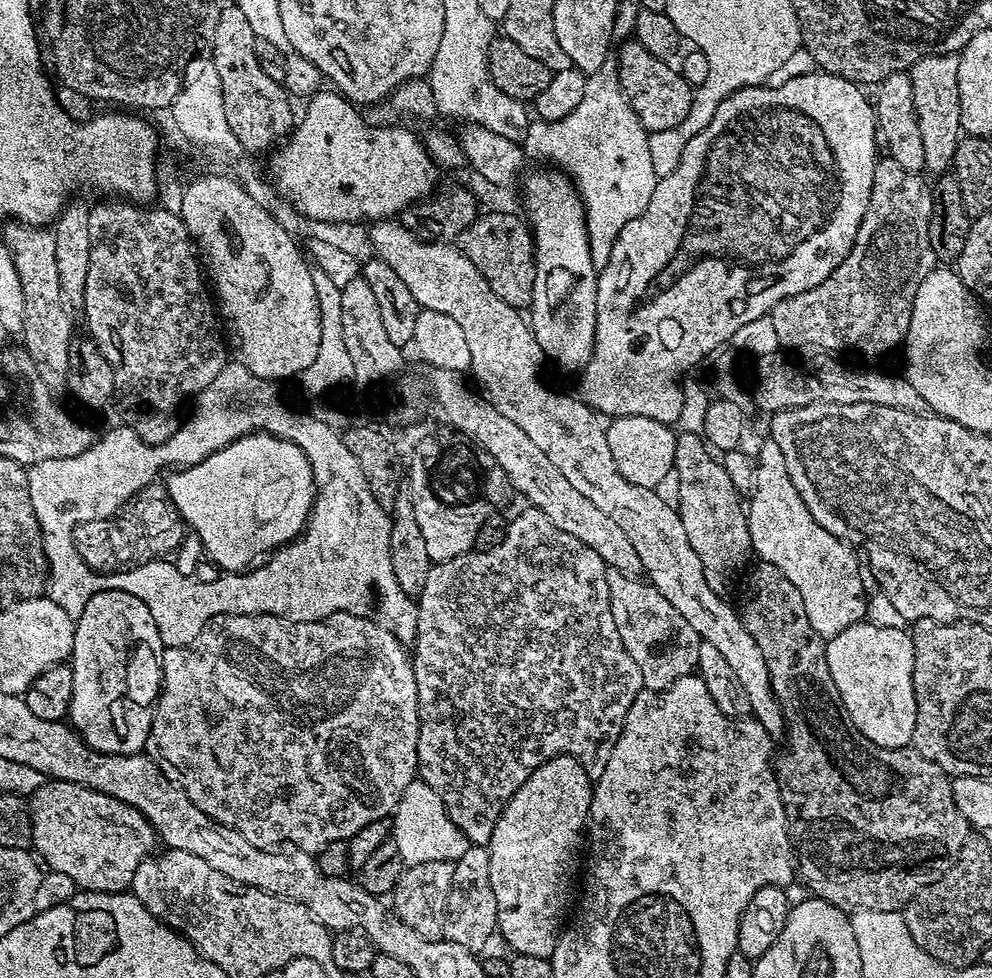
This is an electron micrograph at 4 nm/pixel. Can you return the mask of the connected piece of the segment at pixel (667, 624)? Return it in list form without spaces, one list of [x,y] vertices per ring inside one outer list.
[[[609,568],[606,580],[610,586],[610,610],[614,610],[614,626],[618,626],[618,638],[626,646],[626,654],[634,658],[638,670],[642,670],[645,689],[649,692],[666,690],[675,680],[686,678],[697,671],[700,636],[676,615],[674,606],[658,594],[652,584],[635,576],[627,576]]]

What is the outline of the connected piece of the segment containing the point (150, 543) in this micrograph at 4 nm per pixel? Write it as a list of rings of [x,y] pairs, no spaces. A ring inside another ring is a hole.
[[[150,482],[146,486],[139,486],[130,494],[119,496],[119,505],[116,510],[111,513],[102,515],[102,536],[114,536],[114,548],[116,554],[122,556],[122,566],[118,568],[96,568],[92,562],[86,562],[86,558],[82,556],[80,548],[92,548],[86,542],[78,542],[76,532],[80,526],[86,524],[94,524],[92,520],[96,520],[98,516],[86,516],[81,520],[76,520],[68,531],[68,538],[74,540],[74,552],[78,556],[78,560],[86,566],[86,570],[90,574],[94,574],[100,580],[121,580],[121,576],[131,575],[138,572],[142,568],[148,568],[153,565],[164,565],[167,568],[177,568],[178,558],[176,551],[180,548],[180,543],[184,540],[184,532],[186,533],[186,525],[178,510],[175,508],[174,502],[171,501],[170,494],[165,485],[160,482]]]

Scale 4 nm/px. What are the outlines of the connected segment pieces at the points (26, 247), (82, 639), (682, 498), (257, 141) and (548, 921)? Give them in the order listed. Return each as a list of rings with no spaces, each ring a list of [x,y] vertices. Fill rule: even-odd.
[[[8,222],[3,228],[2,243],[10,250],[18,282],[22,282],[22,347],[30,354],[46,383],[63,385],[68,378],[68,351],[74,329],[64,305],[65,281],[58,276],[55,234],[51,227],[34,224]]]
[[[102,590],[75,617],[76,633],[70,657],[74,694],[68,720],[96,752],[135,756],[149,747],[152,716],[164,682],[164,643],[154,626],[154,614],[133,592]]]
[[[679,431],[675,440],[675,462],[673,469],[679,476],[679,500],[676,505],[679,517],[682,518],[682,526],[685,527],[686,536],[694,554],[702,565],[702,574],[705,575],[706,584],[714,594],[729,597],[740,574],[747,569],[747,562],[752,558],[752,535],[749,530],[747,511],[740,493],[727,474],[723,463],[716,457],[707,446],[703,435],[692,431]]]
[[[237,6],[224,8],[222,18],[218,18],[218,26],[214,26],[210,55],[214,66],[218,66],[218,78],[222,82],[226,122],[234,138],[238,138],[238,142],[242,142],[250,154],[267,153],[273,146],[279,145],[294,127],[293,101],[283,83],[268,77],[262,71],[262,66],[258,66],[258,54],[254,54],[255,41],[254,31],[242,10]]]
[[[570,755],[556,756],[543,763],[514,793],[494,826],[494,834],[486,847],[490,854],[490,886],[498,902],[496,927],[499,939],[504,939],[513,948],[513,953],[543,960],[554,954],[554,946],[566,924],[564,915],[568,912],[572,891],[575,888],[577,891],[578,877],[582,872],[582,849],[586,844],[593,787],[593,781],[580,760]]]

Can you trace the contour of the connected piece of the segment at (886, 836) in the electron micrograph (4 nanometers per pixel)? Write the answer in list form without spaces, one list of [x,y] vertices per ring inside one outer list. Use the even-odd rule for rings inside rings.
[[[757,563],[757,568],[747,573],[748,585],[744,588],[744,605],[739,605],[740,620],[750,630],[754,642],[758,642],[758,650],[762,650],[762,658],[766,658],[766,670],[770,670],[770,686],[778,698],[778,706],[782,706],[782,714],[786,725],[786,745],[788,749],[784,752],[784,760],[777,759],[774,764],[776,778],[780,782],[780,797],[784,803],[784,813],[788,823],[788,833],[792,843],[792,854],[794,857],[794,868],[798,873],[798,880],[801,880],[809,888],[811,895],[817,900],[824,900],[827,904],[838,906],[849,914],[854,912],[900,912],[910,898],[912,892],[921,884],[928,883],[940,875],[944,868],[954,866],[958,862],[958,854],[962,854],[962,846],[970,839],[970,825],[966,818],[958,810],[952,793],[953,777],[942,770],[934,762],[930,762],[922,753],[917,752],[915,747],[887,748],[870,742],[854,726],[846,706],[842,702],[842,694],[838,694],[838,686],[834,686],[834,678],[830,678],[830,666],[826,662],[826,650],[828,645],[825,637],[820,636],[810,626],[810,618],[806,618],[806,602],[802,602],[802,594],[798,594],[798,586],[778,570],[778,566]]]

